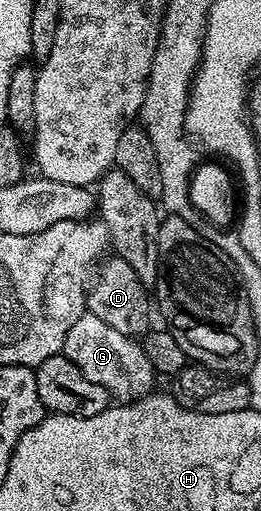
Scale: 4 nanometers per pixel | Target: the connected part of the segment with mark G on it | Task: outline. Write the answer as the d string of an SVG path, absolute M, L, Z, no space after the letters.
M84 313L69 329L63 342L62 354L66 355L89 381L101 385L111 394L112 400L119 403L132 403L142 395L152 394L151 387L157 380L157 372L149 361L142 342L138 338L119 333L113 325L105 325L101 317Z

